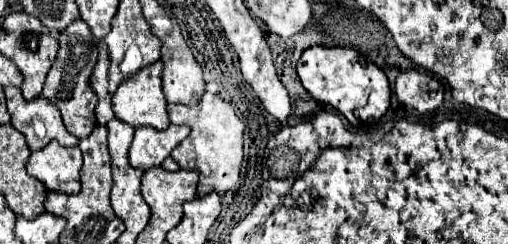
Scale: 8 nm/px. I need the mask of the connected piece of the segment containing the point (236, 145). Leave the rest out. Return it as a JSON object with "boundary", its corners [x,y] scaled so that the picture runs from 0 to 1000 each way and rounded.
{"boundary":[[[402,381],[390,430],[370,439],[358,422],[331,422],[331,471],[335,504],[350,512],[374,512],[378,545],[370,570],[362,570],[343,619],[339,652],[358,693],[378,693],[394,709],[390,750],[390,807],[406,799],[409,783],[449,783],[472,742],[472,676],[476,676],[476,553],[480,512],[461,463],[457,430],[445,422],[437,398]]]}

